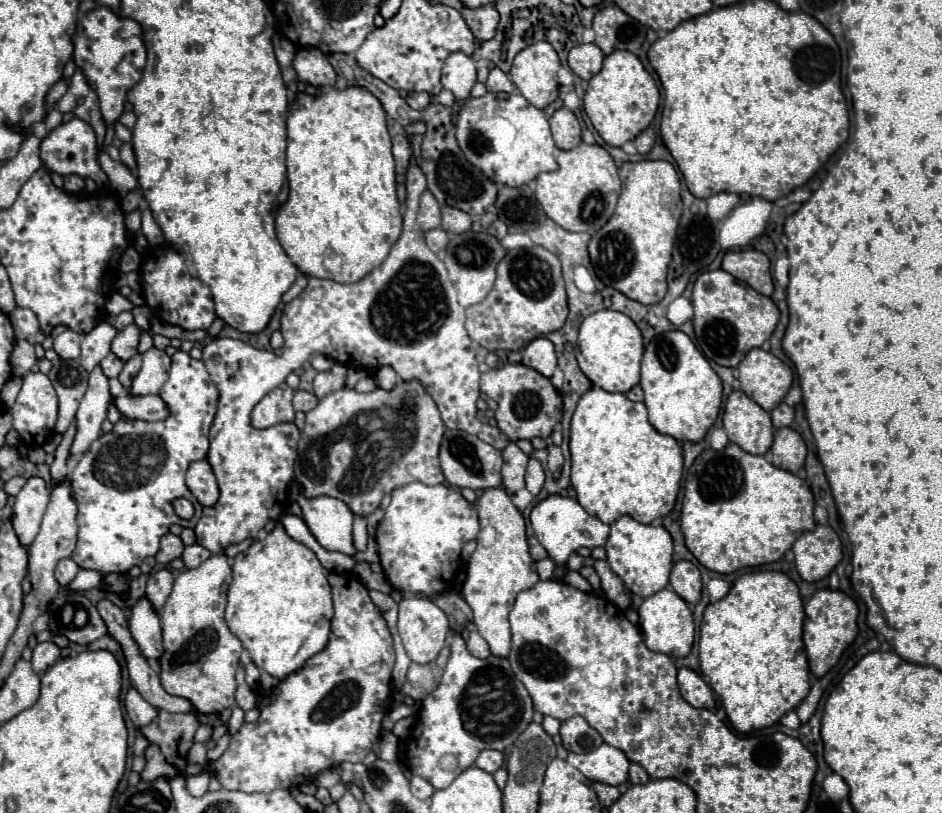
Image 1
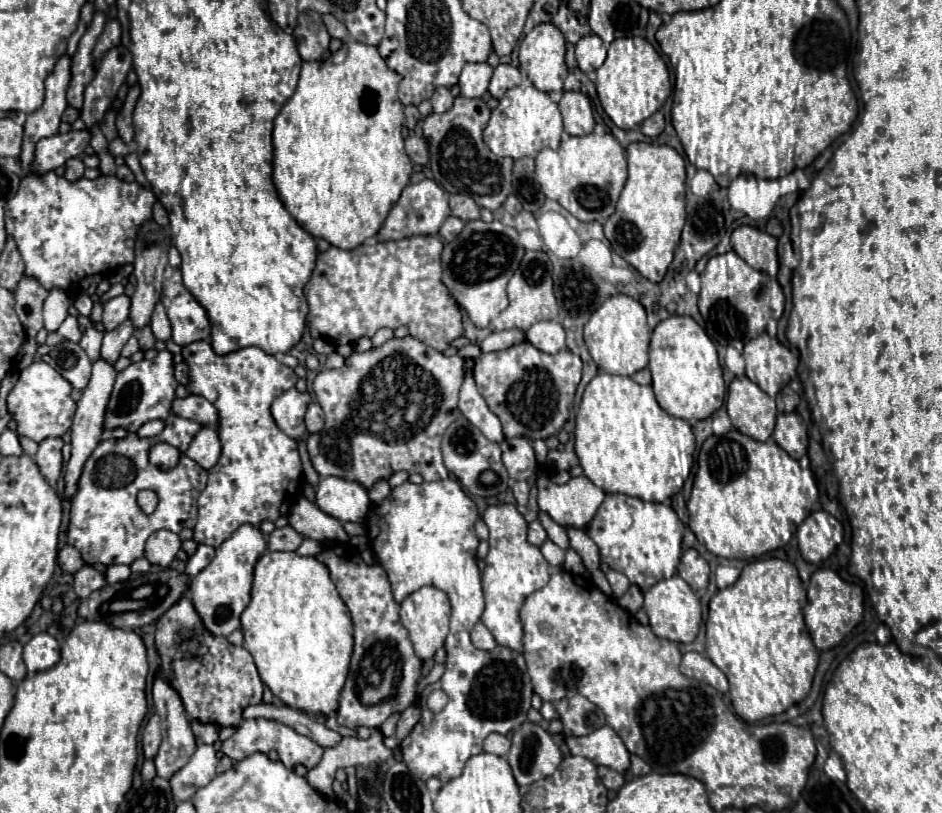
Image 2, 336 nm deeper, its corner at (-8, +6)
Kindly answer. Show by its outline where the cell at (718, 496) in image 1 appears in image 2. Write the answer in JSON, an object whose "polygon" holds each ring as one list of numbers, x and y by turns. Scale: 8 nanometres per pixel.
{"polygon":[[731,429,721,437,709,437,699,451,697,475,693,479,691,499,687,503,691,517,689,529,713,555,727,559,753,559,783,547,793,537,801,521,809,517,817,499,819,493,813,473,809,469,801,469,799,461,791,459,773,439,755,441,737,429]]}

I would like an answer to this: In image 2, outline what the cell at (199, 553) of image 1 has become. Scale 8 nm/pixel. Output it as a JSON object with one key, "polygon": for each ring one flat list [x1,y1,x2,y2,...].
{"polygon":[[199,545,197,551,195,551,195,555,189,557,189,561,187,561,187,569,185,569,187,575,189,577,195,577,199,571,203,571,211,563,213,557,215,557,215,549,213,547]]}

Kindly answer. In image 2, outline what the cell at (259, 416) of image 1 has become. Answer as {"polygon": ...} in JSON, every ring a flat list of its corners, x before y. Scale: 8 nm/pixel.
{"polygon":[[289,389,273,401,271,407,273,419,277,427,291,439,299,439,305,435,303,417,309,403,311,403,309,393,299,393,297,389]]}

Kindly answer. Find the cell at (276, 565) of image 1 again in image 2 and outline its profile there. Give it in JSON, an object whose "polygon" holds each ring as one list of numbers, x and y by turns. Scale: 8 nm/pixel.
{"polygon":[[265,551,255,565,251,601,241,615,241,627,245,635,243,645,255,659,263,685,267,685,283,705,315,717,329,715,339,709,339,697,353,653,353,621,347,605,329,579,329,569,325,565,321,565,315,557]]}

